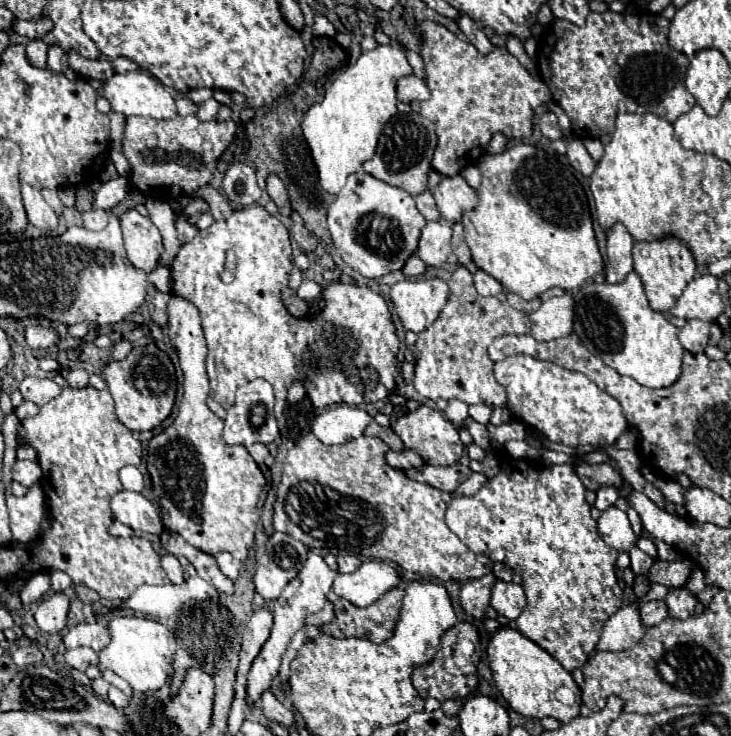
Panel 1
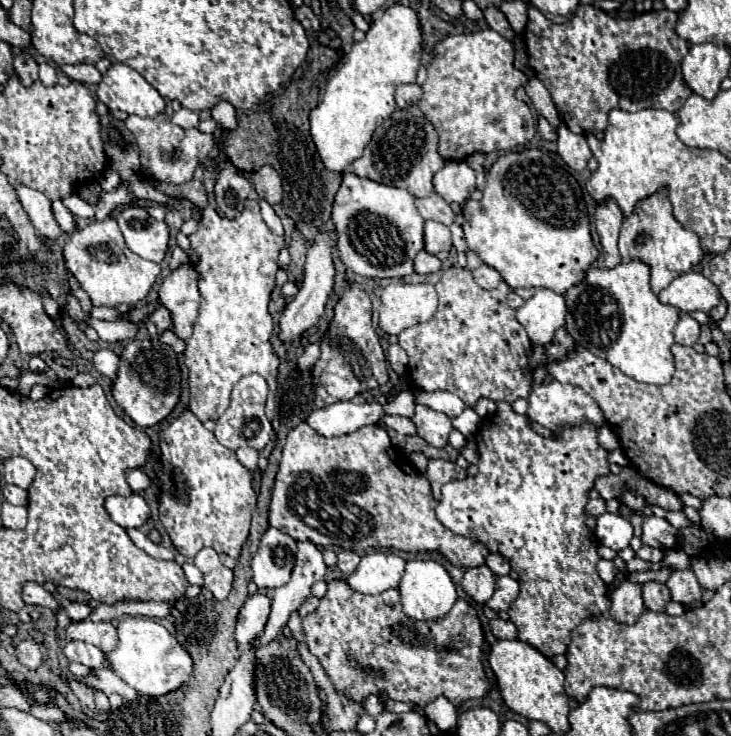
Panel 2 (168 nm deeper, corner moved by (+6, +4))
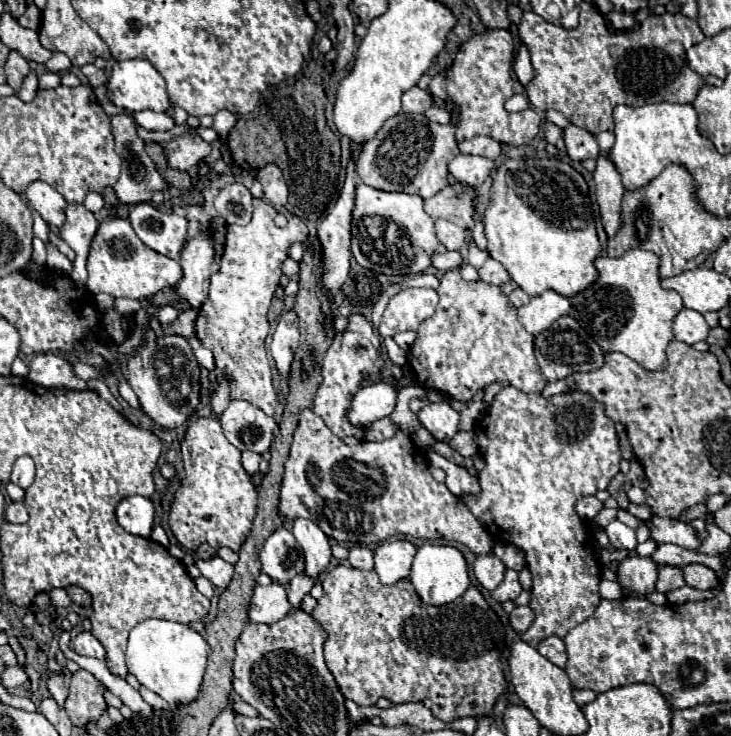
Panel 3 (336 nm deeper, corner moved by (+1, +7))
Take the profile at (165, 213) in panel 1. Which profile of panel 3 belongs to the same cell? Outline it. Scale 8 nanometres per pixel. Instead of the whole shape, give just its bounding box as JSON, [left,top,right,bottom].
[87,219,183,299]

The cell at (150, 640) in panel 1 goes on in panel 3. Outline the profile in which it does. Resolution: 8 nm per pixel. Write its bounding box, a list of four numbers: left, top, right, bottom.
[125,619,209,705]

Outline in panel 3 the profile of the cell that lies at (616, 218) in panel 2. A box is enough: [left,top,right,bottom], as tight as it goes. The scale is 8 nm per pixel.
[593,153,625,237]

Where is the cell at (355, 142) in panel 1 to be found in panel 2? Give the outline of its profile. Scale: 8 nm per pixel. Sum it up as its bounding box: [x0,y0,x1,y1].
[310,6,422,172]

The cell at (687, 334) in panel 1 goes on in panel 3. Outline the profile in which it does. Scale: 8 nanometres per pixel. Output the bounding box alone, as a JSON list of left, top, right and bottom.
[673,309,709,345]

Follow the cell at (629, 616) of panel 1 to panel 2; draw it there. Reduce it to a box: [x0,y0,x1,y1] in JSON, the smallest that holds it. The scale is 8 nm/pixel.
[610,580,644,624]

